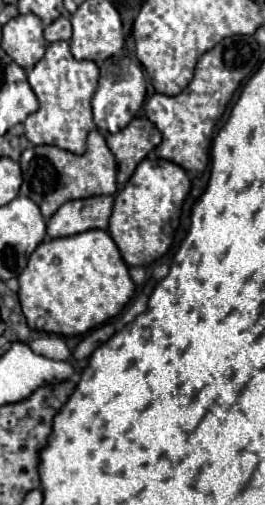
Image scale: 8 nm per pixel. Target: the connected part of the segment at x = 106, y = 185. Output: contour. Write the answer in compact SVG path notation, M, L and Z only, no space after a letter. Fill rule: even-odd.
M97 131L89 133L87 151L81 157L75 153L63 151L59 147L39 145L39 147L25 149L19 163L23 171L21 195L33 199L45 219L49 219L67 201L83 199L89 195L115 195L117 193L117 183L115 183L117 163L105 139Z

